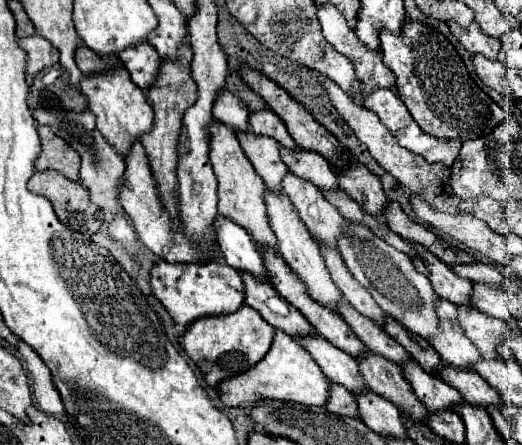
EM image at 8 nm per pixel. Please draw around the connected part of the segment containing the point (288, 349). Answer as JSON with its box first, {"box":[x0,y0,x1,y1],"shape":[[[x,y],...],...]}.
{"box":[217,330,329,408],"shape":[[[275,330],[269,354],[265,354],[265,358],[257,366],[253,366],[253,370],[247,370],[245,374],[237,374],[237,378],[227,378],[225,382],[221,382],[217,386],[217,392],[225,406],[245,404],[251,408],[261,400],[287,400],[305,406],[325,406],[329,398],[329,380],[305,348],[301,348],[287,334],[281,334],[281,330]]]}

